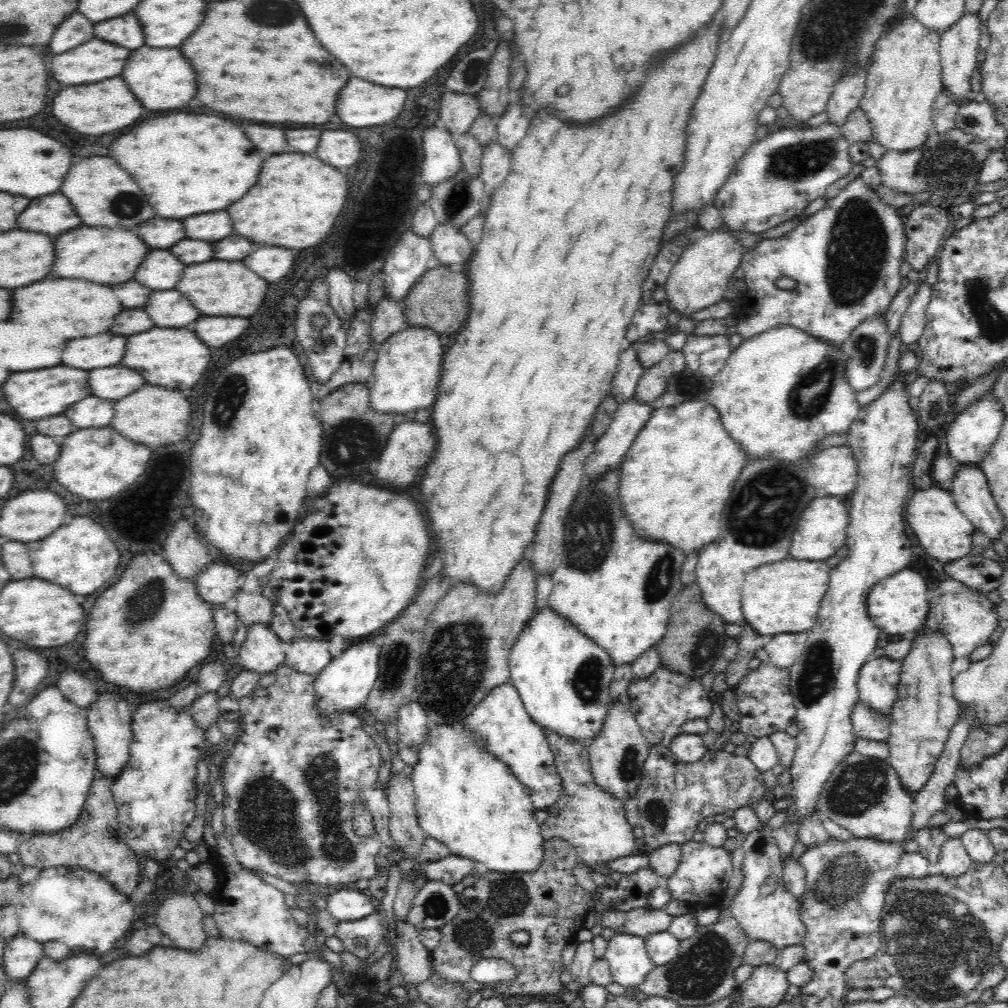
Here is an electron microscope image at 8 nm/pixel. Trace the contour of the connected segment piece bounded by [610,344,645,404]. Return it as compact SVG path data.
M626 344L626 348L619 353L619 362L616 374L612 379L610 394L620 403L634 397L640 377L645 368L638 360L638 353L632 344Z

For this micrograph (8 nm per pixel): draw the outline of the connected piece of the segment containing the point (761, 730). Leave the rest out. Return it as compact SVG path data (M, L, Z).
M770 662L761 663L750 670L736 685L736 700L740 709L740 728L746 735L769 736L773 732L786 732L790 724L796 723L796 705L790 690L791 667L778 667Z

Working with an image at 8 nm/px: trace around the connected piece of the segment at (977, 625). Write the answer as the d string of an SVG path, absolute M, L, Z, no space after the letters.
M952 577L940 582L934 590L928 590L927 594L930 602L934 601L940 606L942 618L938 622L938 630L948 637L954 651L954 658L967 658L974 648L988 643L990 635L1002 624L996 610L996 604L990 600L985 592L971 589L966 586L966 583Z

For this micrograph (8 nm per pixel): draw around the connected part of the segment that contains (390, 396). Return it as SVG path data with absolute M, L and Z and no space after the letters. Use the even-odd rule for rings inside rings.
M406 325L402 330L388 335L377 349L377 360L370 381L370 403L372 403L372 407L378 411L392 413L406 413L421 406L428 408L434 402L434 396L436 396L442 361L447 349L446 346L442 345L438 331L428 326Z

